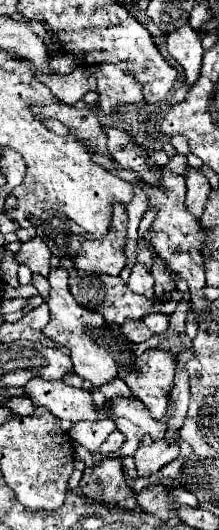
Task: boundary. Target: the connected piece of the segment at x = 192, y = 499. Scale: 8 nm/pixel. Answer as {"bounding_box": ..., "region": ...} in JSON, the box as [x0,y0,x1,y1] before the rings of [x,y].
{"bounding_box":[173,488,198,507],"region":[[[173,488],[173,493],[176,495],[177,502],[181,505],[197,507],[198,500],[194,494],[190,493],[190,491],[186,491],[186,489]]]}

